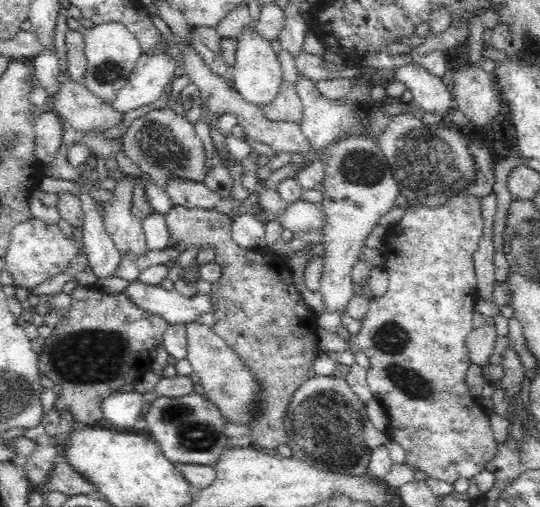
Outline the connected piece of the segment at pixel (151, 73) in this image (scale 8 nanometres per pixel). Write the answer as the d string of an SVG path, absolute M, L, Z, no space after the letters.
M154 51L153 54L143 52L127 83L115 93L115 99L110 102L111 107L125 113L160 99L164 88L179 74L177 62L166 51Z

